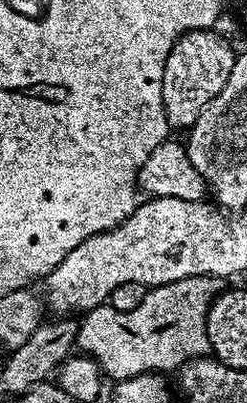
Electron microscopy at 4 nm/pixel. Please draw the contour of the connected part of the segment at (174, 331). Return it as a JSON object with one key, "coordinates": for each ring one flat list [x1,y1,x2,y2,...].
{"coordinates":[[187,276,185,279,174,280,173,283,152,286,137,308,121,312,110,303,98,305,82,314,78,333,75,336,80,354,90,355,99,364,102,376,118,383,131,377,140,377,143,373,172,369,178,371,187,364,189,359,203,359,211,353,208,337,208,309,221,291,218,278,205,276]]}

